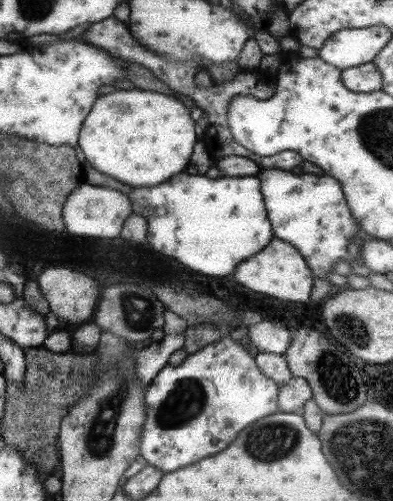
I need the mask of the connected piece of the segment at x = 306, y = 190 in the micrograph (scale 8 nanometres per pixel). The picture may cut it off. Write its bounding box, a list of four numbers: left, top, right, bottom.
[257,169,360,284]

